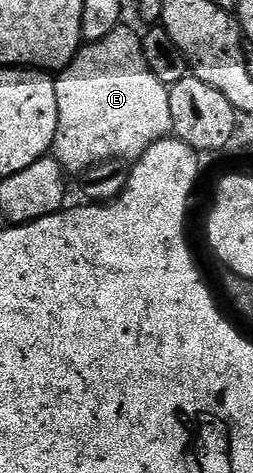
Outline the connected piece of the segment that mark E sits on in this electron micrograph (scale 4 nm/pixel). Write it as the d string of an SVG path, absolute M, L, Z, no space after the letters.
M119 28L112 31L108 36L104 36L104 40L99 42L91 42L83 45L75 54L70 63L66 65L66 69L61 71L54 78L54 87L56 88L56 108L58 109L58 127L56 128L56 136L54 137L54 145L52 147L53 157L58 159L58 163L68 172L84 172L89 166L95 162L108 162L111 160L122 160L122 157L137 159L138 155L144 153L152 143L158 138L167 137L172 130L172 112L170 111L170 91L168 86L157 79L149 70L148 64L145 62L144 52L142 51L142 39L139 31L134 28Z

